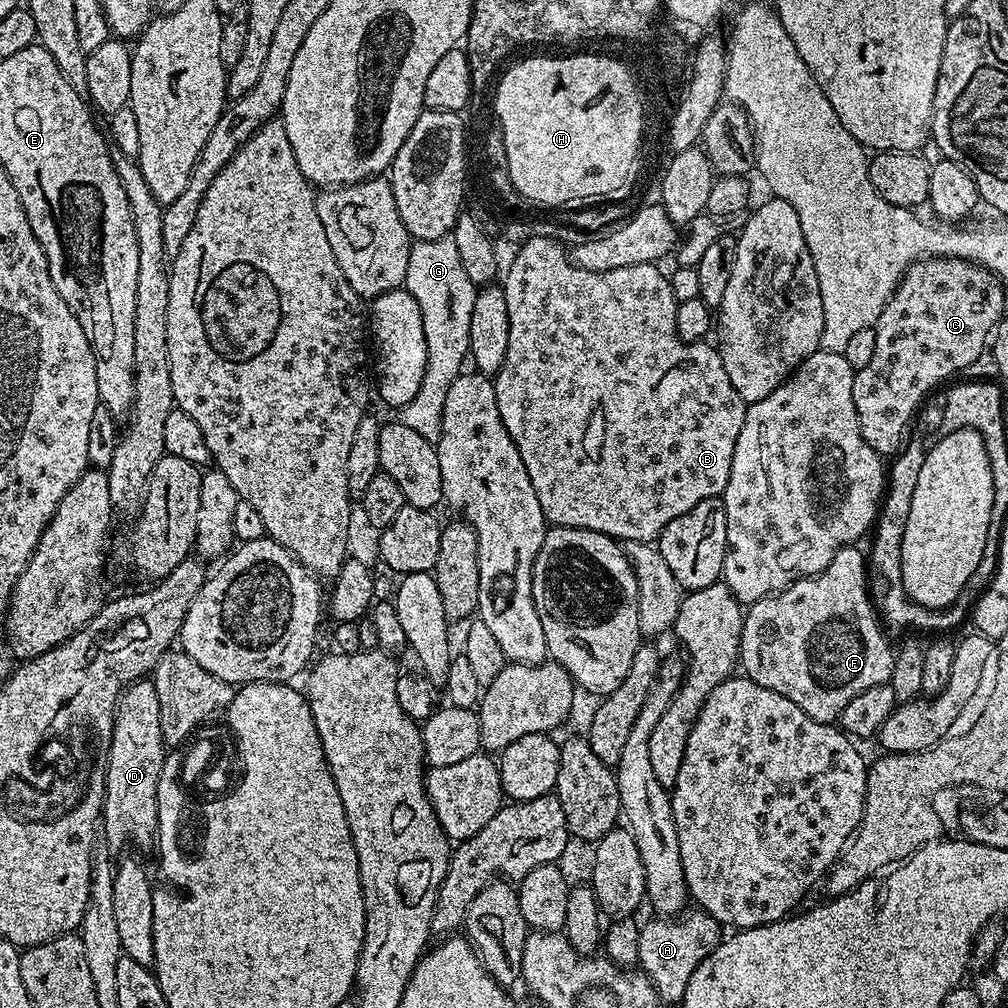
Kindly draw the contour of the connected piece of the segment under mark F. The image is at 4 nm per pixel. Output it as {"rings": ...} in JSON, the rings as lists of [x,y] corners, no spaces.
{"rings":[[[849,546],[838,550],[825,572],[795,580],[789,588],[783,588],[775,596],[747,605],[744,614],[738,657],[743,675],[758,682],[758,686],[766,686],[766,690],[774,690],[774,694],[782,694],[782,698],[790,698],[798,710],[820,724],[832,724],[850,698],[858,698],[858,694],[870,690],[875,684],[889,683],[894,670],[894,648],[888,645],[880,629],[881,621],[878,616],[876,621],[872,613],[872,604],[868,601],[868,580],[864,577],[866,556],[858,549]]]}

